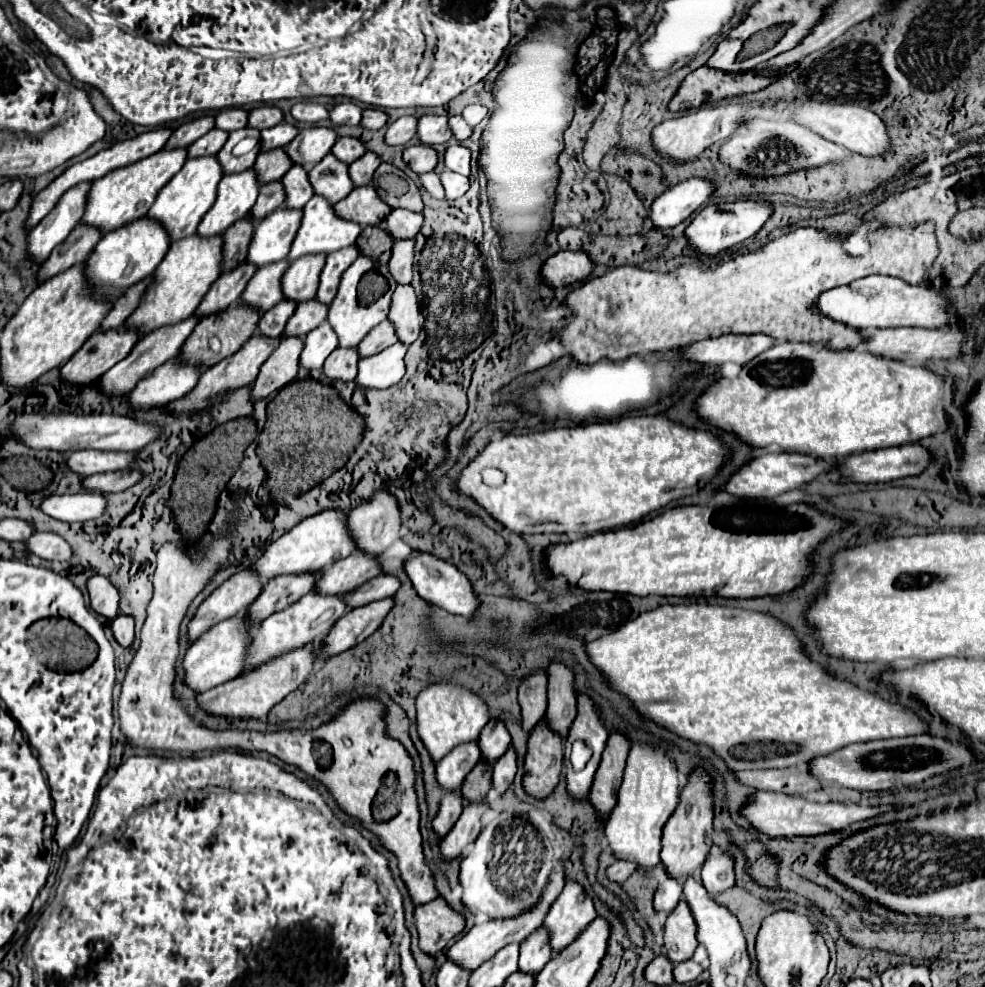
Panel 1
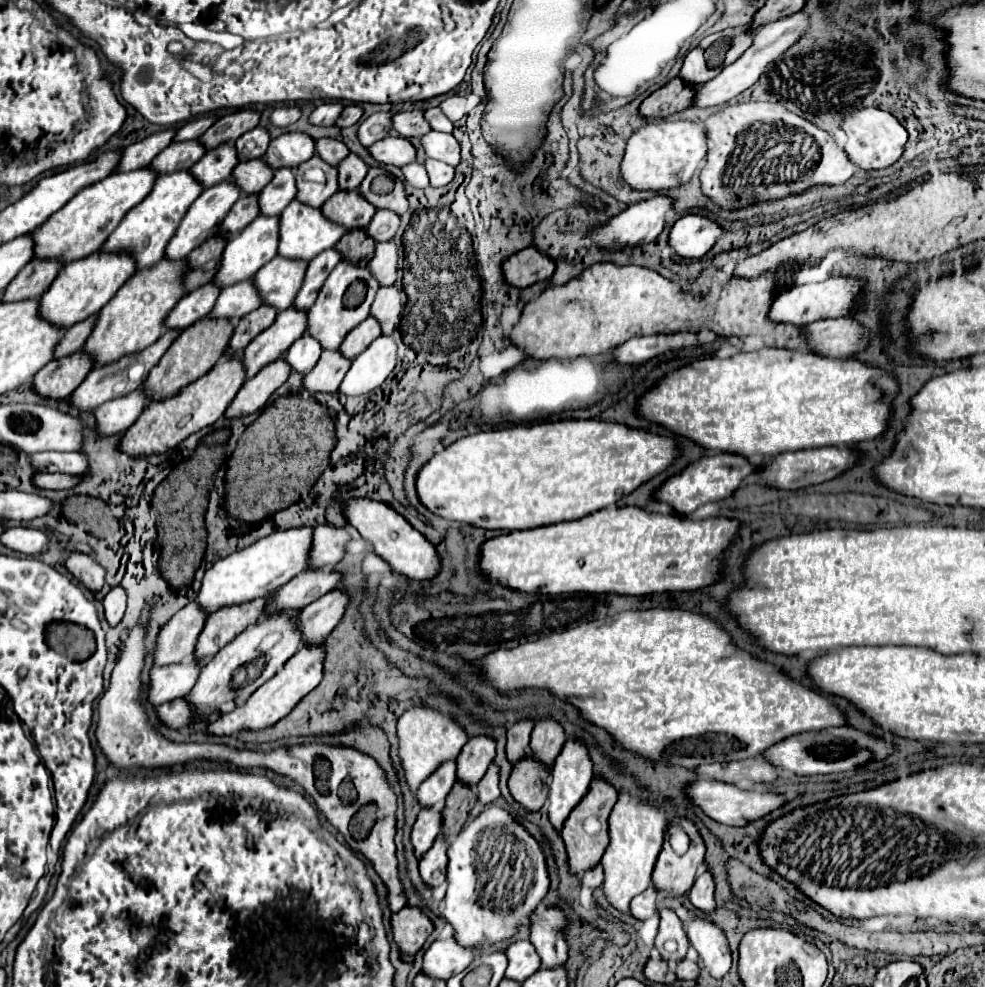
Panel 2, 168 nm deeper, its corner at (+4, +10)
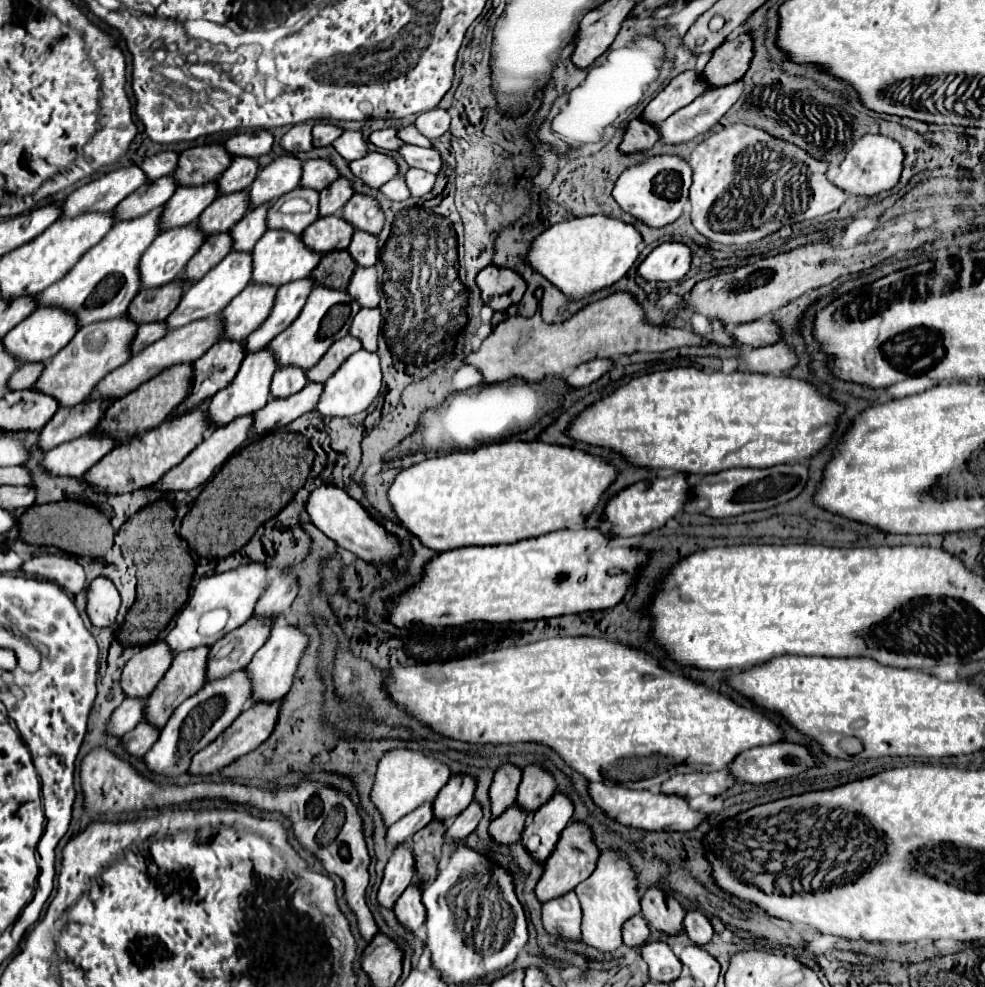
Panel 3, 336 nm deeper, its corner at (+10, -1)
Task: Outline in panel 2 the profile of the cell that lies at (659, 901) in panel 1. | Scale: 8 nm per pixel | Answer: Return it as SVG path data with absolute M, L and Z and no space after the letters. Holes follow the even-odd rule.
M650 886L646 892L642 892L630 902L630 914L638 920L650 918L652 914L656 914L656 898L658 898L658 892L654 890L654 886Z

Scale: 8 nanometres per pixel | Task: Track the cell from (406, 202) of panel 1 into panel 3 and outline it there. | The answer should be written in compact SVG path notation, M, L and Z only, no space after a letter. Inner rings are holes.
M356 193L350 197L350 201L344 205L342 217L348 219L348 223L352 223L356 229L362 229L374 235L378 235L384 227L384 211L380 203L374 197L362 195L362 193Z

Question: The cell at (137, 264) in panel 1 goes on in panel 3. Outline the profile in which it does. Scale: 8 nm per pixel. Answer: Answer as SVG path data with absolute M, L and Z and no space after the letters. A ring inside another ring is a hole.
M38 307L38 311L34 311L30 317L26 317L22 323L18 323L6 333L4 347L10 353L14 353L20 361L48 361L70 343L78 329L80 321L74 311L62 307Z

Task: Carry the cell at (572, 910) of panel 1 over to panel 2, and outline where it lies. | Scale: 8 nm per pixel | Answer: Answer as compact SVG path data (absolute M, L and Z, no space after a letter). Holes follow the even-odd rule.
M538 906L538 912L544 920L532 920L530 924L530 942L534 944L542 968L560 968L568 958L568 944L564 938L556 938L560 930L566 926L564 910L560 908L544 908Z

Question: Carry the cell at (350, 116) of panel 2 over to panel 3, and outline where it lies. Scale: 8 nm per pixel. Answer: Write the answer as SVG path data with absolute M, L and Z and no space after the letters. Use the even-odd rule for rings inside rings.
M316 123L312 129L314 147L326 147L326 145L334 143L334 139L340 135L342 135L342 129L332 123Z

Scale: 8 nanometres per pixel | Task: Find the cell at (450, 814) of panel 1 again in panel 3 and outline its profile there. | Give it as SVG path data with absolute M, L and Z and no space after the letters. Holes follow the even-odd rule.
M398 845L392 851L392 857L386 865L382 885L378 889L378 901L384 907L394 907L396 899L404 893L408 885L412 885L416 879L414 869L414 855L412 849L406 845Z

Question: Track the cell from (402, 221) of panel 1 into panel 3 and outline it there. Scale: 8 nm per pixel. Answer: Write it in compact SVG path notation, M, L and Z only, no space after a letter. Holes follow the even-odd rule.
M354 231L348 251L350 251L352 259L356 259L358 265L370 267L378 261L378 255L380 255L378 237L372 233L366 233L366 231Z

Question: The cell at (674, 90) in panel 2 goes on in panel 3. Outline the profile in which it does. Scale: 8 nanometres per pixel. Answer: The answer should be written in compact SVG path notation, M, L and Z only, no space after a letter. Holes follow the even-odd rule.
M636 117L628 123L626 133L624 133L624 141L620 147L624 153L644 151L644 149L650 149L658 141L658 137L660 137L660 133L658 133L656 125L646 123L642 117Z

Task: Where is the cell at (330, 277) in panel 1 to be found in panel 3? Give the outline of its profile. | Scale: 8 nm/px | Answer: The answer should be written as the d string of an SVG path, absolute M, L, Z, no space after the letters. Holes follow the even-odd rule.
M300 279L300 283L286 283L284 287L278 289L276 303L272 309L272 315L264 323L264 327L258 327L252 335L246 337L246 353L256 351L264 345L268 345L280 331L284 331L302 311L308 293L316 287L314 279Z

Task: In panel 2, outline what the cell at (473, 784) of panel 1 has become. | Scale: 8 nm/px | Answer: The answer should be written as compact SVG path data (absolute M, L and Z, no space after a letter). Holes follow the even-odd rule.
M454 784L450 794L446 796L446 806L442 808L442 832L440 834L446 838L458 834L474 804L476 804L474 790L462 784Z

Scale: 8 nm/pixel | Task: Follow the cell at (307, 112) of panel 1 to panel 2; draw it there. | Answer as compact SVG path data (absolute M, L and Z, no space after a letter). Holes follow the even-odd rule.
M276 108L270 118L268 118L268 124L270 126L278 126L278 128L284 128L284 126L290 126L292 122L296 122L300 118L300 108Z

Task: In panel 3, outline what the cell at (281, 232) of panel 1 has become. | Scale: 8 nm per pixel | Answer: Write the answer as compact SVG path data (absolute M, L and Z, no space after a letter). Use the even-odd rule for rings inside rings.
M232 251L228 253L214 269L210 269L200 281L192 283L186 293L182 295L180 305L176 307L176 311L166 319L170 329L182 327L194 319L202 319L202 317L214 317L216 313L220 313L248 283L252 281L252 253L250 251Z

